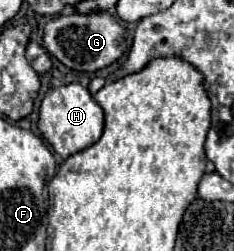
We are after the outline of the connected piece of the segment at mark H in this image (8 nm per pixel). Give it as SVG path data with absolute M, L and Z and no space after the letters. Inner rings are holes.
M70 83L58 89L50 89L40 105L40 119L38 119L38 129L42 137L52 145L52 149L60 157L70 157L92 143L96 143L102 135L104 129L104 111L102 107L94 101L90 91L82 87L80 83Z

